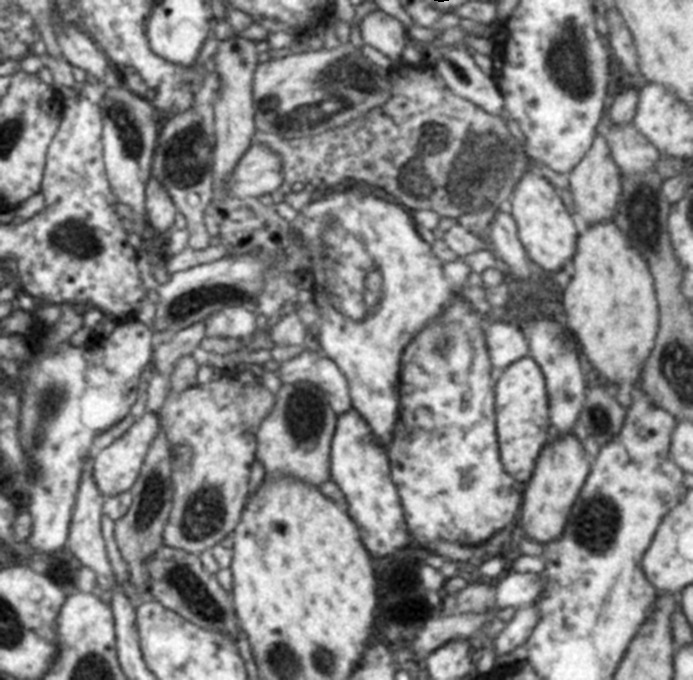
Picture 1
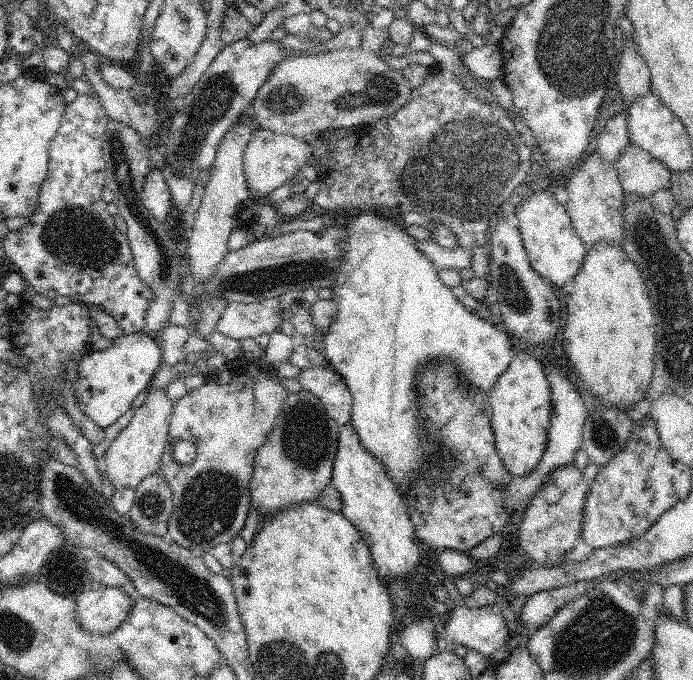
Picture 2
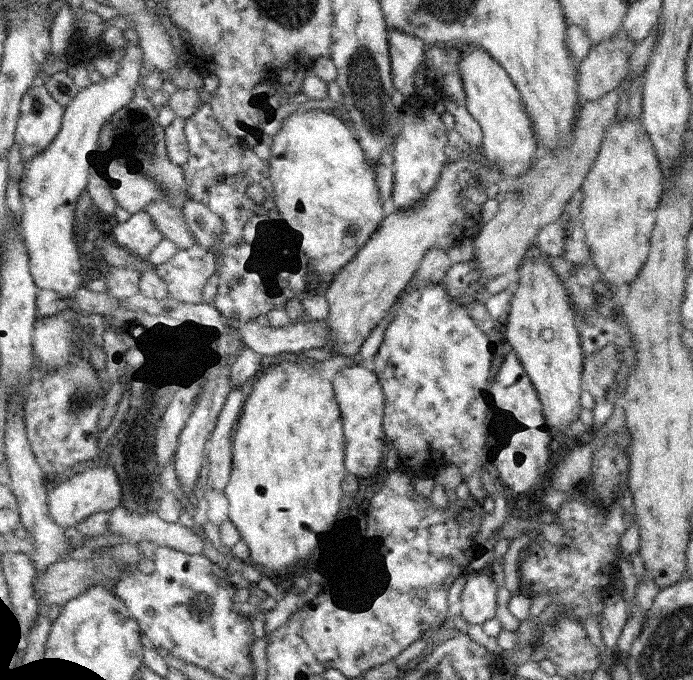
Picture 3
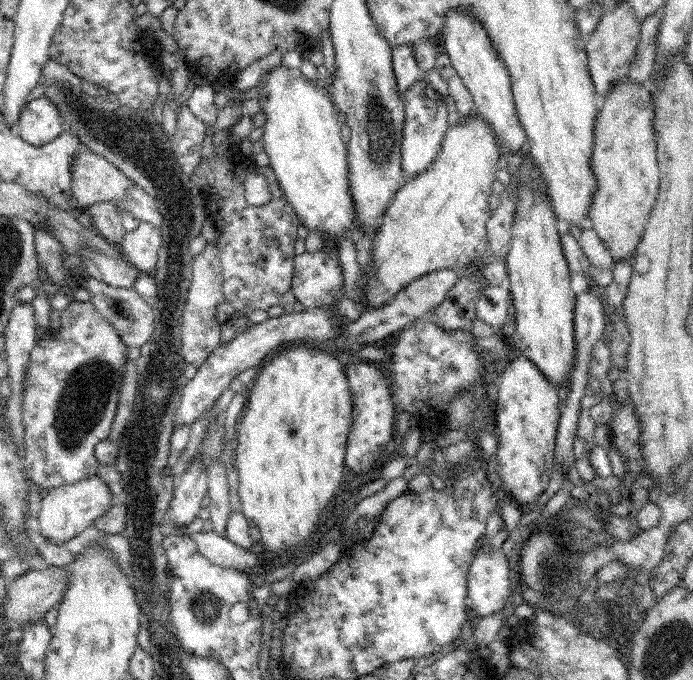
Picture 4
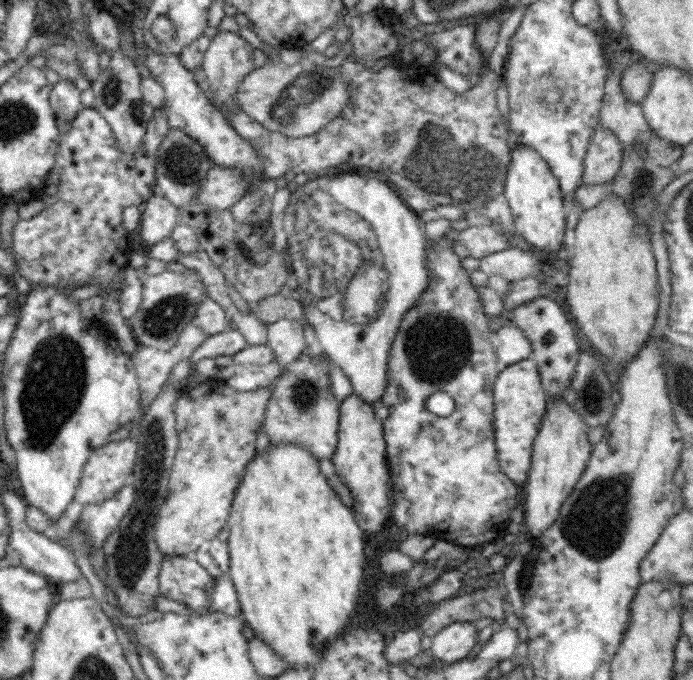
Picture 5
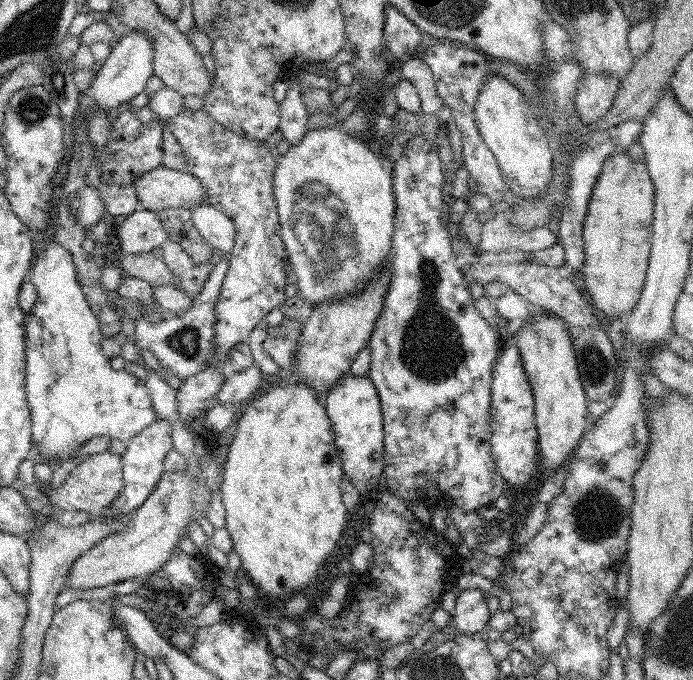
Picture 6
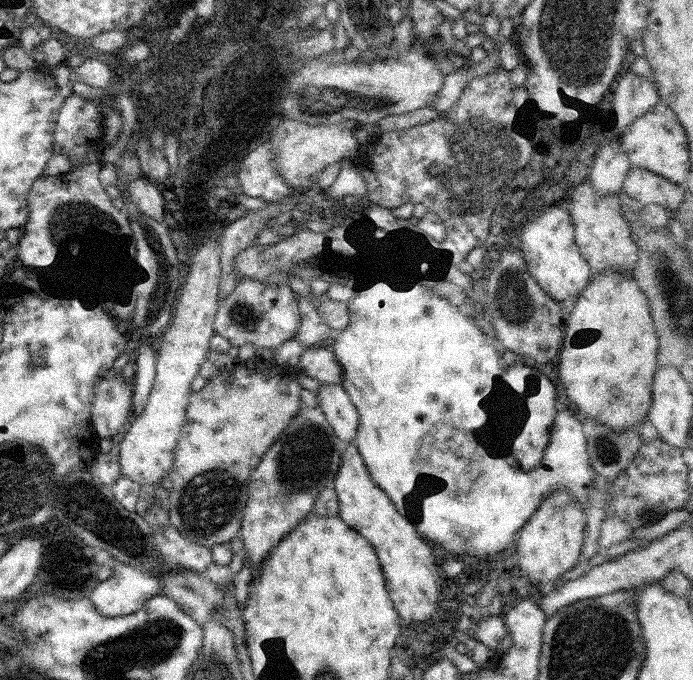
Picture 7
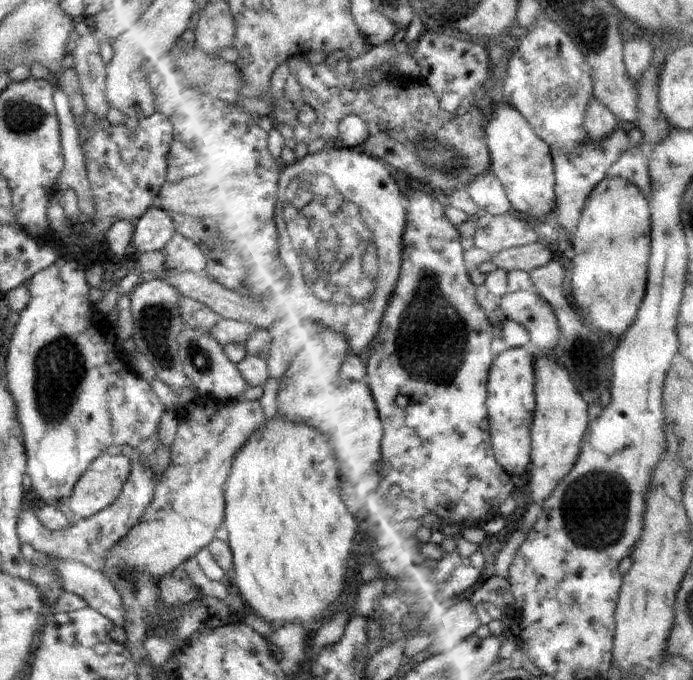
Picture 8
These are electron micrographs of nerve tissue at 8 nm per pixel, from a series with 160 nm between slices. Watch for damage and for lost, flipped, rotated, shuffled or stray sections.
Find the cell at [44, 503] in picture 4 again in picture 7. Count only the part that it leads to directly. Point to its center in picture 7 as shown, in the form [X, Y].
[146, 455]

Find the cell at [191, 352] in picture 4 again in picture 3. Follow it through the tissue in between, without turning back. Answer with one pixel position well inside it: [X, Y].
[187, 273]

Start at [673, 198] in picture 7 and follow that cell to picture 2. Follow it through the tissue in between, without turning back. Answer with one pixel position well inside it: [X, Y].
[640, 174]

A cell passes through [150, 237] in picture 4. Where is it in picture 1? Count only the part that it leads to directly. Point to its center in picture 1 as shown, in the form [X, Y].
[161, 211]

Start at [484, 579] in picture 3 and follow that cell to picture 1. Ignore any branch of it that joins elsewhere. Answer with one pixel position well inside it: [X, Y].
[451, 662]

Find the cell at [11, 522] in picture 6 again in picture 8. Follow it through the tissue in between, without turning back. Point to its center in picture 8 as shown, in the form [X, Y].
[88, 541]

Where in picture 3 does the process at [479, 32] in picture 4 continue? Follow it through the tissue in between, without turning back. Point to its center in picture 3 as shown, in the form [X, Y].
[493, 99]

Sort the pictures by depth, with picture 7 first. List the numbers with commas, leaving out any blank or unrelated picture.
7, 2, 1, 5, 8, 6, 3, 4

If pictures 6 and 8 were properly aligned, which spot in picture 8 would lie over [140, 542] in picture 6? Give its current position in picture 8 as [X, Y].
[143, 547]

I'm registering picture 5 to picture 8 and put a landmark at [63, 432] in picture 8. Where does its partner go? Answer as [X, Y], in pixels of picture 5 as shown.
[60, 427]

